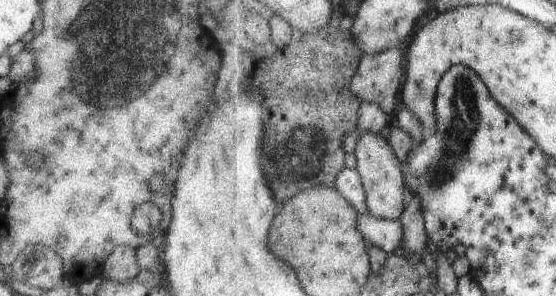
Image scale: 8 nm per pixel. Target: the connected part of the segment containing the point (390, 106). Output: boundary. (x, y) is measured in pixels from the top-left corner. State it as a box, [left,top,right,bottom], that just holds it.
[352,47,406,116]

